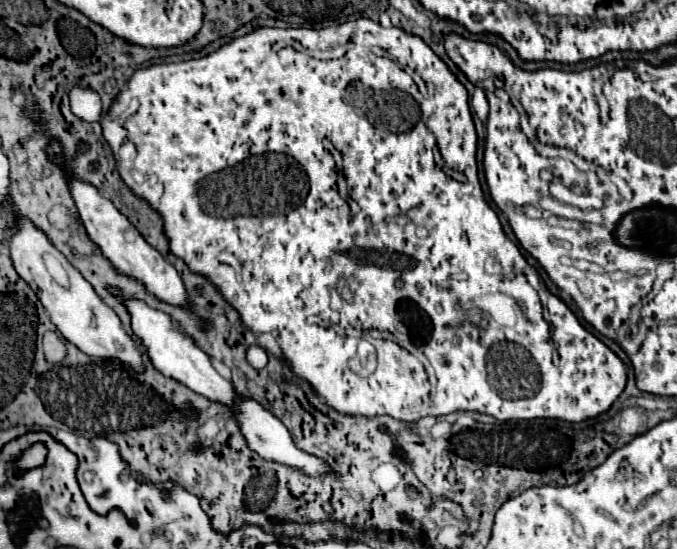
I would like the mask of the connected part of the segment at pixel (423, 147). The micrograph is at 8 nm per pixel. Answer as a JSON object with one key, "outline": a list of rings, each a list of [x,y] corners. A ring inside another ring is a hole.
{"outline":[[[358,18],[358,20],[348,20],[348,22],[344,22],[344,24],[340,24],[340,26],[332,26],[332,28],[320,28],[320,30],[314,30],[314,28],[268,28],[268,26],[264,26],[264,28],[256,28],[256,30],[252,30],[252,32],[250,32],[250,34],[244,34],[244,36],[240,36],[240,38],[234,38],[234,40],[230,40],[230,42],[228,42],[228,44],[222,44],[222,46],[220,46],[220,48],[218,48],[218,50],[216,50],[216,52],[212,52],[212,54],[206,54],[206,56],[202,56],[202,58],[196,58],[196,60],[194,60],[194,58],[192,58],[192,60],[184,60],[184,62],[176,62],[176,64],[152,64],[152,66],[148,66],[148,68],[138,68],[138,70],[136,70],[136,72],[134,72],[134,74],[132,74],[132,78],[130,78],[130,80],[128,80],[128,86],[124,86],[124,88],[122,88],[122,90],[120,90],[120,92],[118,92],[118,96],[116,96],[116,98],[114,98],[114,102],[112,102],[112,106],[110,106],[110,110],[108,110],[108,114],[106,114],[106,116],[104,116],[104,118],[102,118],[102,134],[104,134],[104,140],[106,140],[106,142],[108,142],[108,144],[110,144],[110,148],[112,148],[112,154],[114,154],[114,158],[116,158],[116,170],[118,170],[118,174],[120,174],[120,178],[124,178],[124,182],[126,182],[126,186],[128,186],[128,188],[130,188],[130,190],[132,190],[132,192],[134,192],[134,194],[136,194],[136,196],[138,196],[138,198],[144,198],[144,200],[146,200],[146,202],[148,202],[148,204],[150,204],[150,208],[152,208],[152,210],[156,210],[156,212],[158,212],[158,214],[160,214],[160,216],[162,216],[162,220],[164,220],[164,234],[166,234],[166,238],[168,238],[168,246],[170,246],[170,252],[172,252],[172,254],[174,254],[174,256],[178,256],[178,258],[182,258],[182,260],[184,260],[184,262],[186,262],[186,264],[188,264],[188,268],[190,268],[190,270],[192,270],[192,272],[194,272],[194,274],[202,274],[202,276],[206,276],[206,278],[208,278],[208,280],[210,280],[210,282],[212,282],[212,284],[214,284],[214,286],[216,286],[216,288],[218,288],[218,292],[220,292],[220,294],[222,294],[222,298],[224,298],[224,300],[226,300],[226,302],[228,302],[228,304],[230,304],[230,306],[234,306],[234,308],[236,308],[236,312],[238,312],[238,314],[240,314],[240,320],[242,320],[242,324],[244,324],[244,326],[246,326],[246,328],[250,328],[250,330],[252,330],[252,332],[254,332],[254,334],[260,334],[260,332],[270,332],[270,334],[272,334],[272,336],[274,336],[274,338],[276,338],[276,342],[278,342],[278,346],[280,346],[280,350],[282,350],[282,360],[284,360],[284,362],[286,362],[286,364],[288,364],[288,366],[290,366],[290,370],[292,370],[292,372],[294,372],[294,374],[296,374],[296,376],[298,376],[298,378],[302,378],[302,380],[306,380],[306,382],[308,382],[308,384],[310,384],[310,386],[312,386],[312,388],[314,388],[314,392],[316,392],[316,394],[318,394],[318,396],[322,396],[322,398],[324,398],[324,400],[326,400],[326,404],[328,404],[328,406],[330,406],[330,408],[334,408],[334,410],[338,410],[338,412],[340,412],[340,414],[348,414],[348,416],[364,416],[364,418],[374,418],[374,416],[382,416],[382,414],[386,414],[386,416],[392,416],[392,418],[396,418],[396,420],[402,420],[402,422],[418,422],[418,420],[420,420],[420,418],[424,418],[424,416],[444,416],[444,414],[450,414],[450,412],[456,412],[456,410],[466,410],[466,412],[480,412],[480,414],[490,414],[490,416],[494,416],[494,418],[496,418],[496,420],[534,420],[534,418],[556,418],[556,420],[564,420],[564,422],[584,422],[584,420],[588,420],[588,418],[596,418],[596,416],[598,416],[598,414],[602,414],[602,412],[606,412],[606,410],[608,410],[608,408],[610,408],[610,406],[612,406],[612,404],[614,404],[614,400],[616,400],[616,398],[618,398],[618,396],[620,396],[620,394],[622,394],[622,390],[624,390],[624,386],[626,386],[626,366],[624,366],[624,362],[622,362],[622,360],[620,360],[620,358],[618,358],[618,356],[616,356],[616,354],[614,354],[614,352],[612,352],[612,350],[610,350],[610,348],[608,348],[608,346],[606,346],[606,344],[604,344],[604,342],[602,342],[602,340],[598,340],[598,338],[596,338],[596,336],[594,336],[594,334],[590,334],[590,332],[588,332],[588,330],[586,330],[586,328],[584,328],[584,326],[582,326],[582,324],[580,324],[580,322],[578,322],[578,318],[576,318],[576,316],[574,316],[574,314],[572,314],[572,310],[570,310],[570,308],[568,308],[568,306],[566,306],[566,304],[564,304],[564,302],[562,302],[562,300],[560,300],[560,298],[556,298],[556,296],[554,296],[554,294],[550,294],[550,300],[548,300],[548,312],[550,312],[550,324],[548,324],[548,322],[546,322],[546,318],[544,318],[544,314],[542,314],[542,302],[540,302],[540,296],[538,296],[538,290],[536,290],[536,288],[534,288],[534,286],[532,286],[532,284],[530,284],[530,282],[528,282],[528,274],[530,274],[530,270],[532,270],[532,268],[530,268],[530,264],[526,264],[526,260],[524,260],[524,256],[522,256],[522,254],[520,254],[520,250],[518,250],[518,246],[516,246],[516,244],[514,244],[514,242],[510,242],[510,240],[508,240],[508,236],[506,236],[506,234],[504,234],[504,230],[502,230],[502,226],[500,226],[500,220],[498,220],[498,216],[496,216],[496,212],[494,212],[494,210],[492,210],[492,208],[490,208],[490,206],[488,206],[488,204],[486,204],[486,200],[484,200],[484,194],[482,194],[482,188],[480,188],[480,182],[478,182],[478,168],[476,168],[476,130],[474,130],[474,122],[472,122],[472,114],[470,114],[470,106],[468,106],[468,92],[466,92],[466,88],[464,88],[464,86],[462,86],[462,82],[460,82],[460,80],[458,80],[458,78],[456,78],[456,76],[454,76],[454,74],[452,74],[452,72],[450,72],[450,68],[448,68],[448,66],[446,66],[446,64],[444,64],[444,62],[442,62],[442,60],[440,60],[440,58],[438,58],[438,56],[436,56],[436,54],[434,54],[434,52],[432,52],[432,48],[430,48],[430,46],[428,46],[428,44],[426,44],[426,42],[424,42],[424,40],[422,40],[422,38],[420,38],[420,36],[414,36],[414,34],[408,34],[408,32],[406,32],[406,30],[402,30],[402,28],[398,28],[398,26],[390,26],[390,28],[384,28],[384,26],[380,26],[380,24],[378,24],[378,22],[374,22],[374,20],[370,20],[370,18]],[[372,46],[382,46],[382,48],[384,48],[384,50],[388,50],[388,54],[390,54],[390,56],[392,56],[392,58],[384,58],[384,56],[376,56],[376,54],[374,54],[374,52],[370,52],[370,48],[372,48]],[[396,60],[398,60],[398,62],[402,62],[402,64],[406,64],[406,66],[410,66],[410,68],[412,68],[412,72],[414,72],[414,74],[416,74],[416,76],[420,76],[420,80],[414,80],[414,78],[412,78],[412,76],[410,76],[410,74],[406,74],[406,72],[404,72],[404,70],[402,70],[402,68],[400,68],[400,66],[398,66],[398,64],[396,64]],[[134,98],[136,98],[136,100],[138,100],[138,110],[136,110],[136,112],[134,112],[134,114],[130,114],[130,116],[128,116],[128,118],[126,118],[126,108],[128,108],[128,106],[130,106],[130,102],[132,102],[132,100],[134,100]],[[326,140],[328,140],[328,142],[330,142],[330,144],[332,144],[332,146],[334,146],[334,148],[336,148],[336,150],[338,150],[338,152],[340,152],[340,154],[342,154],[342,158],[344,158],[344,174],[346,174],[346,182],[348,182],[348,186],[350,186],[350,190],[352,190],[352,192],[354,192],[354,198],[356,198],[356,202],[358,202],[358,204],[360,204],[360,212],[358,212],[358,214],[352,214],[352,212],[350,212],[350,208],[348,208],[348,204],[346,204],[346,202],[344,202],[344,200],[342,200],[342,196],[340,196],[340,192],[338,192],[338,184],[336,184],[336,180],[338,180],[338,172],[336,172],[336,162],[334,162],[334,156],[332,156],[332,152],[330,152],[330,150],[326,150],[326,148],[324,148],[324,144],[326,144]],[[130,148],[136,148],[136,158],[134,158],[134,162],[130,162],[130,152],[124,152],[124,150],[130,150]],[[434,148],[438,148],[438,152],[442,152],[442,160],[444,160],[444,168],[446,168],[446,170],[444,170],[444,168],[442,168],[442,166],[438,166],[438,162],[436,162],[436,158],[434,158]],[[292,160],[294,160],[294,162],[298,162],[298,164],[300,164],[300,166],[302,166],[302,170],[294,170],[294,164],[292,164]],[[386,220],[408,220],[408,222],[406,222],[406,224],[404,224],[404,226],[400,226],[400,224],[398,224],[398,222],[386,222]],[[418,226],[424,226],[424,228],[426,228],[426,230],[428,230],[428,240],[404,240],[404,228],[410,228],[410,230],[414,230],[414,228],[418,228]],[[354,234],[358,234],[358,236],[362,236],[362,244],[354,244],[354,240],[352,240],[352,236],[354,236]],[[382,246],[384,246],[384,248],[386,248],[386,250],[388,250],[388,252],[390,252],[390,254],[406,254],[406,256],[410,256],[410,258],[382,258]],[[222,250],[228,250],[228,252],[234,252],[234,254],[236,254],[236,258],[240,258],[240,262],[242,262],[242,282],[238,282],[238,280],[236,280],[236,276],[234,276],[234,270],[232,270],[232,268],[230,268],[230,266],[226,266],[226,264],[220,264],[220,262],[218,262],[218,258],[216,258],[216,256],[218,256],[218,254],[220,254],[220,252],[222,252]],[[346,256],[348,256],[348,258],[352,258],[352,260],[354,260],[354,264],[358,264],[358,268],[354,268],[354,270],[356,270],[356,276],[354,276],[354,278],[352,278],[352,280],[354,280],[354,284],[352,284],[352,288],[354,288],[354,290],[352,290],[352,292],[354,292],[354,302],[352,302],[352,304],[344,304],[344,308],[342,308],[342,312],[338,312],[338,314],[336,314],[336,312],[334,312],[334,310],[332,310],[332,308],[330,308],[330,292],[332,292],[332,290],[334,290],[334,286],[338,286],[338,284],[340,284],[340,278],[342,278],[342,276],[344,276],[344,274],[346,274],[346,264],[348,264],[348,260],[346,260]],[[488,258],[494,258],[494,264],[496,264],[496,270],[492,270],[492,272],[488,272],[488,268],[486,268],[486,262],[488,262]],[[482,294],[484,294],[484,301],[476,301],[476,298],[480,298],[480,296],[482,296]],[[358,340],[370,340],[370,344],[372,344],[372,346],[374,346],[374,348],[376,348],[376,354],[378,354],[378,368],[376,368],[376,370],[374,370],[374,372],[372,372],[372,374],[370,374],[370,376],[368,376],[368,378],[362,378],[362,376],[358,376],[358,374],[356,374],[356,372],[352,372],[352,370],[350,370],[350,368],[348,368],[348,362],[350,362],[350,358],[354,358],[354,356],[356,356],[356,346],[358,346]],[[504,342],[514,342],[514,344],[520,344],[520,346],[522,346],[522,348],[504,348]]]}

